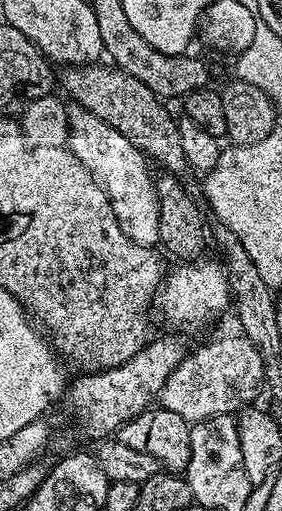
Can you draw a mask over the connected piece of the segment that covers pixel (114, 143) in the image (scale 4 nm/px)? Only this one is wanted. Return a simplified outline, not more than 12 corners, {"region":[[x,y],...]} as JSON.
{"region":[[78,104],[71,154],[106,191],[133,243],[159,236],[140,146]]}

